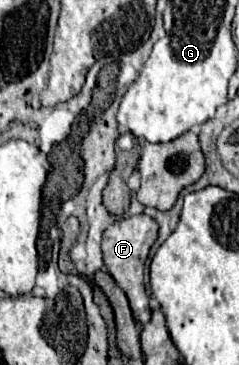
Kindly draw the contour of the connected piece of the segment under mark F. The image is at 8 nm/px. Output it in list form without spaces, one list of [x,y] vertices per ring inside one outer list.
[[[135,215],[135,217],[129,217],[129,219],[115,221],[103,233],[103,261],[105,261],[105,269],[117,281],[117,285],[127,293],[133,317],[139,323],[143,323],[143,325],[151,319],[149,297],[147,297],[145,285],[143,285],[143,271],[145,271],[143,261],[147,261],[149,249],[157,241],[157,231],[159,231],[159,227],[157,227],[157,223],[149,215]]]

